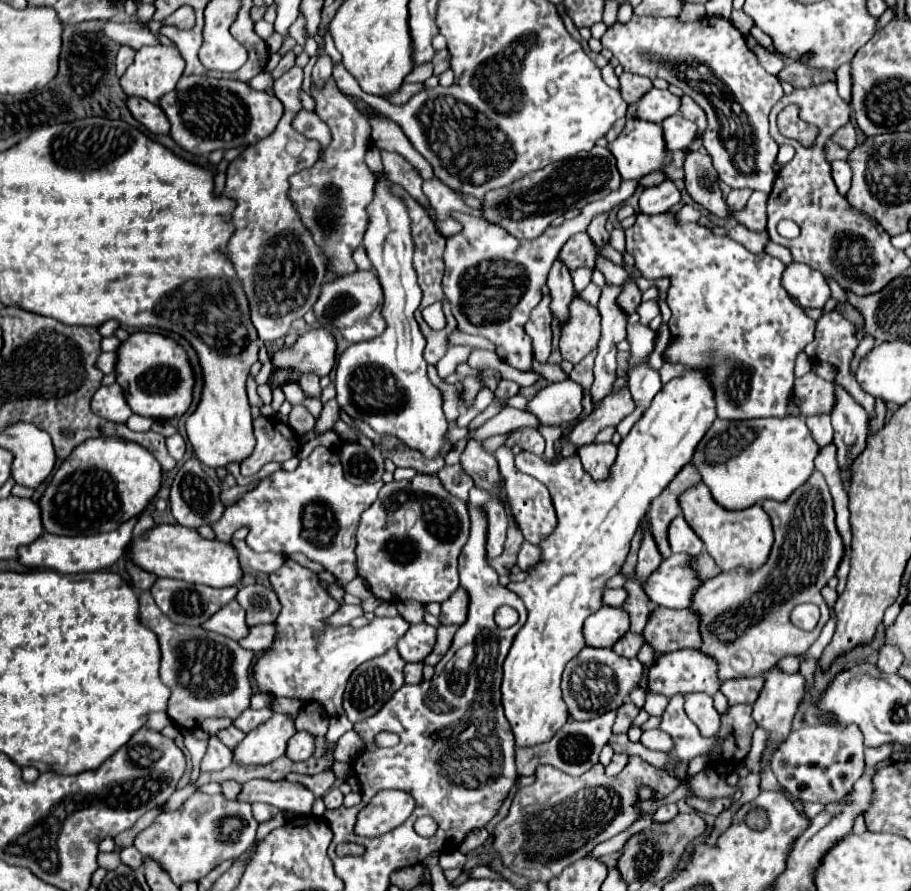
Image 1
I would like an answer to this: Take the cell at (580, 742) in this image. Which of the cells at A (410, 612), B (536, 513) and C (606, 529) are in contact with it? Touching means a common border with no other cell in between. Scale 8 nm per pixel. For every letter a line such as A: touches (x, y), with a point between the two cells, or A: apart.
A: apart
B: apart
C: touches (543, 742)

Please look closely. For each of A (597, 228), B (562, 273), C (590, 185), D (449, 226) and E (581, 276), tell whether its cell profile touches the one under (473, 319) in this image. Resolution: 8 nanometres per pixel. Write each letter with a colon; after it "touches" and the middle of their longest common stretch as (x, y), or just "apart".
A: touches (589, 224)
B: touches (551, 266)
C: touches (514, 235)
D: touches (458, 222)
E: touches (582, 266)

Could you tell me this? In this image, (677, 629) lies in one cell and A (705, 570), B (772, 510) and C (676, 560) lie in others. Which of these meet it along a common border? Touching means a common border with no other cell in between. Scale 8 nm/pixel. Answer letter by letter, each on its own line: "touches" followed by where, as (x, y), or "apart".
A: apart
B: touches (698, 626)
C: touches (671, 608)

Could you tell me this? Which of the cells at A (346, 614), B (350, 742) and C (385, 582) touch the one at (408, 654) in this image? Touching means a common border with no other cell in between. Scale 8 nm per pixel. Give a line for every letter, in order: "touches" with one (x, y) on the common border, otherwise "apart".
A: apart
B: apart
C: apart

